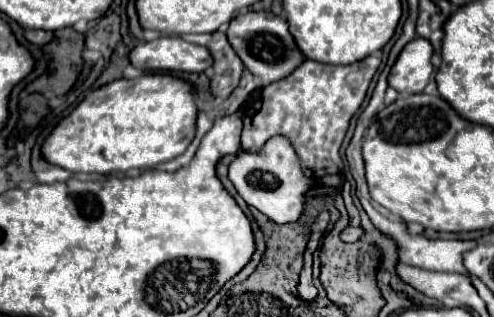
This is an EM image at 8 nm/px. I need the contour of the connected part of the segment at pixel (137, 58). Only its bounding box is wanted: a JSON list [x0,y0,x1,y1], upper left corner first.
[128,37,212,73]

